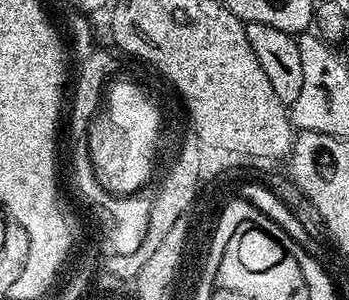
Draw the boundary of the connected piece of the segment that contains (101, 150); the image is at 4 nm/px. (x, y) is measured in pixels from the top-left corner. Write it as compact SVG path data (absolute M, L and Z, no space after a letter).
M114 79L105 92L107 119L102 124L92 119L86 131L86 157L100 186L113 196L131 196L138 193L149 180L155 166L155 154L161 134L161 114L150 96L135 82Z

